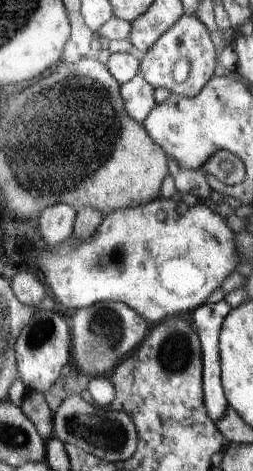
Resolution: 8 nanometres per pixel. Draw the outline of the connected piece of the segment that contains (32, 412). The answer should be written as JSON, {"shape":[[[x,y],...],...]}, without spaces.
{"shape":[[[26,391],[23,402],[19,406],[22,413],[34,424],[38,435],[47,441],[54,437],[53,413],[48,408],[45,396],[36,392]]]}

